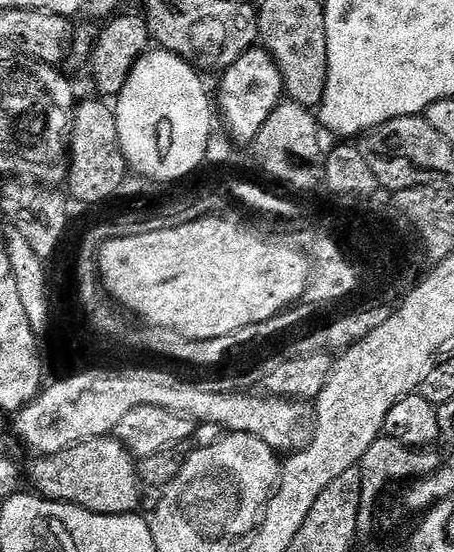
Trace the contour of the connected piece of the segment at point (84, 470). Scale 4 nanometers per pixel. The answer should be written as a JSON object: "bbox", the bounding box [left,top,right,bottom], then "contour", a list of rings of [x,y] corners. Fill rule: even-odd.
{"bbox":[31,436,140,514],"contour":[[[114,436],[78,442],[68,450],[39,456],[34,461],[31,482],[36,487],[32,487],[50,502],[80,506],[94,514],[134,514],[140,509],[136,459]]]}

